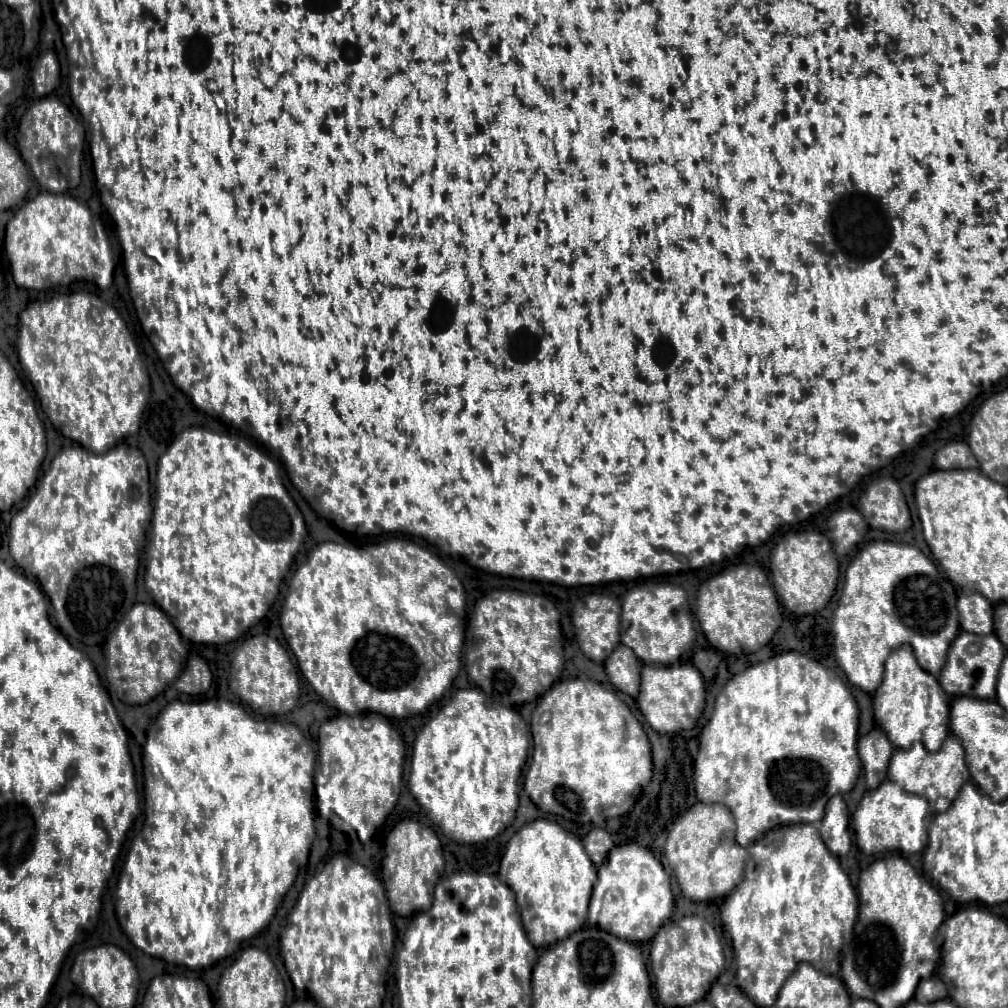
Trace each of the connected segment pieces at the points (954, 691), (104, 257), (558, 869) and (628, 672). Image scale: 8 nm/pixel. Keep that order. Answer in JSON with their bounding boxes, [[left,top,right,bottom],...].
[[939,632,1007,700],[5,192,114,290],[499,818,597,948],[605,644,643,698]]

